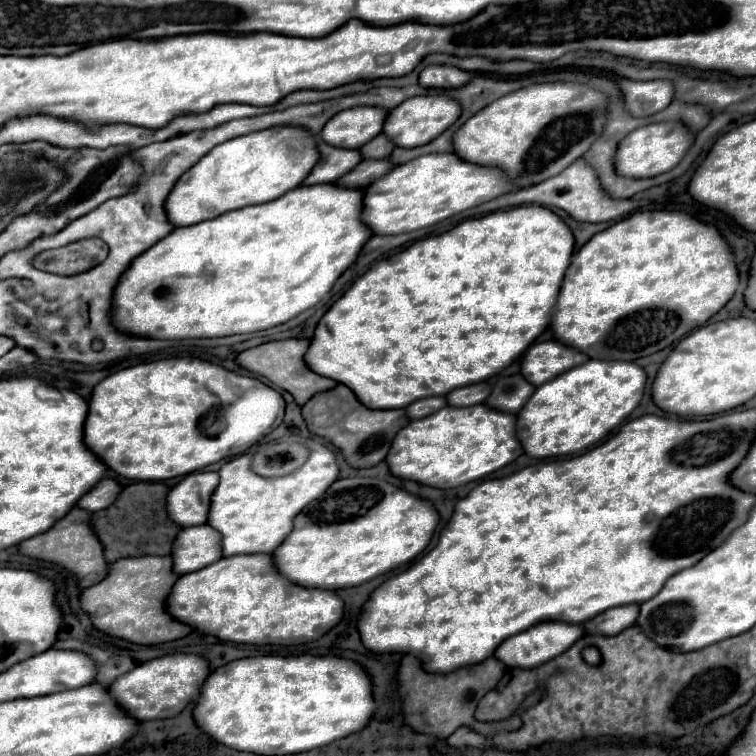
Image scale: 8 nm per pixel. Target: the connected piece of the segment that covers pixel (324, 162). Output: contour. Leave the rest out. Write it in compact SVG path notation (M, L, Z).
M319 143L321 159L303 181L303 185L317 185L317 183L335 183L341 175L353 171L357 163L361 163L361 151L345 151L343 147L329 147L327 143Z

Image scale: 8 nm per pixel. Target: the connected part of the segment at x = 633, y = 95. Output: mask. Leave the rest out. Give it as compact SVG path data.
M621 79L621 91L625 95L625 107L631 115L653 115L663 111L675 97L673 83L667 79L633 81Z

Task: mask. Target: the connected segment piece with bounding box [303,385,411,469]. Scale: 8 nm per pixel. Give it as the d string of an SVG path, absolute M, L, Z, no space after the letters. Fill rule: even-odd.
M337 385L335 389L313 395L303 405L303 417L311 433L329 439L347 459L347 463L355 469L373 467L383 461L391 449L393 437L399 429L403 429L411 419L405 409L367 409L361 401L357 401L355 393L347 385Z

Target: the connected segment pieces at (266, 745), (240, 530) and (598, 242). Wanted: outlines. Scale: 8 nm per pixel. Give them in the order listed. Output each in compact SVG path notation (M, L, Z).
M261 655L231 661L215 669L195 703L195 723L223 745L257 755L291 755L325 747L367 727L377 711L373 683L367 669L351 659L333 655Z
M309 441L311 455L303 467L285 477L261 477L251 469L251 453L243 453L227 461L221 469L221 483L215 489L209 511L209 525L223 535L223 555L241 553L273 553L285 535L293 531L293 519L301 507L321 497L329 483L339 477L335 453L319 441Z
M659 209L659 211L637 211L629 217L625 217L623 221L607 227L605 231L597 233L589 243L585 243L579 253L573 255L571 267L565 275L561 293L559 293L559 301L555 305L555 313L551 319L551 329L555 331L555 339L559 339L561 343L567 343L571 347L577 347L579 351L587 353L591 359L625 359L625 361L635 361L647 355L657 353L659 349L671 347L675 345L681 337L685 337L689 331L701 327L705 321L709 321L719 309L725 307L725 303L735 295L739 287L739 269L735 263L735 255L731 251L731 245L725 241L725 237L719 233L717 227L713 227L711 223L699 221L697 217L685 213L685 211L667 211L667 209Z

